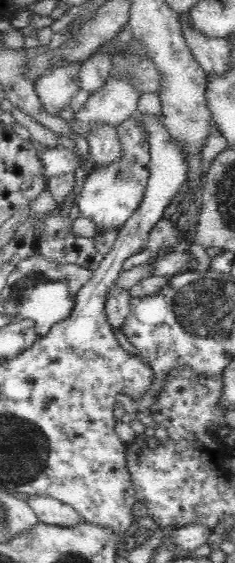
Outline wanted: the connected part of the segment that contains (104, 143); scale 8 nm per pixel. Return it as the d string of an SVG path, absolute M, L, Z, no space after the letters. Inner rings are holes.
M97 127L88 138L89 162L92 168L107 166L117 161L121 153L119 137L115 127Z

